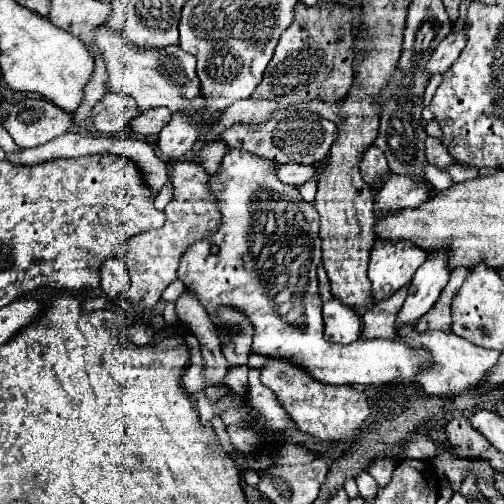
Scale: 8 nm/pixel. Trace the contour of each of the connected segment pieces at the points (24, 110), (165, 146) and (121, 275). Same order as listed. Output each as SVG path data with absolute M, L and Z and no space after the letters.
M27 98L15 104L7 116L5 128L21 148L37 148L71 130L73 116L47 102L45 98Z
M173 114L167 128L159 134L159 148L163 152L163 160L177 160L185 152L189 152L195 140L201 136L199 126L191 126L183 114Z
M107 258L101 266L101 288L105 294L123 294L129 286L129 274L125 262L119 258Z

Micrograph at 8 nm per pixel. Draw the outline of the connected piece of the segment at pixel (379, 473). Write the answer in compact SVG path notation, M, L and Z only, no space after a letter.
M375 458L369 462L367 466L367 472L379 482L379 486L385 486L391 482L391 474L397 466L397 460L391 460L391 458Z

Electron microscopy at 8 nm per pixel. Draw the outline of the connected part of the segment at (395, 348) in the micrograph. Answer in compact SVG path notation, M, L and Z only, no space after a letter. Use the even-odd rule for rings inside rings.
M229 150L225 154L225 158L221 160L221 174L219 176L211 176L211 190L215 192L217 200L219 200L219 210L223 214L221 218L221 226L219 230L213 234L211 240L201 240L197 244L193 244L181 258L181 264L179 264L179 280L197 294L197 298L201 300L201 304L207 308L207 314L215 314L215 310L223 304L227 306L233 306L237 310L241 310L249 322L253 324L255 328L255 338L253 338L253 346L251 346L251 352L257 352L257 354L263 354L263 356L275 356L275 358L289 358L293 362L297 362L299 366L303 366L315 380L323 382L323 384L389 384L389 382L413 382L413 384L419 384L419 374L431 364L431 356L427 354L427 350L423 348L413 348L413 346L407 346L407 342L399 342L399 340L357 340L353 344L331 344L327 340L323 340L323 326L321 326L321 298L317 294L317 266L321 264L321 240L319 240L319 216L317 216L317 210L305 202L297 188L295 186L287 186L283 182L279 182L279 178L275 176L275 164L265 160L265 158L259 158L255 154L249 154L249 152L243 152L243 150ZM211 244L217 244L219 246L219 252L217 254L211 254ZM293 308L301 308L301 318L297 322L289 322L289 312Z

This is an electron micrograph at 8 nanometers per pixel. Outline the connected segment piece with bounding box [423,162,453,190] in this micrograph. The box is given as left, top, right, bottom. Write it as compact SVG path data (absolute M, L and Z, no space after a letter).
M429 162L423 164L423 170L425 170L425 176L431 180L431 184L433 184L437 190L445 190L445 188L449 188L449 186L453 184L453 180L451 180L451 176L449 176L447 172L439 170L437 166L433 166L433 164L429 164Z

